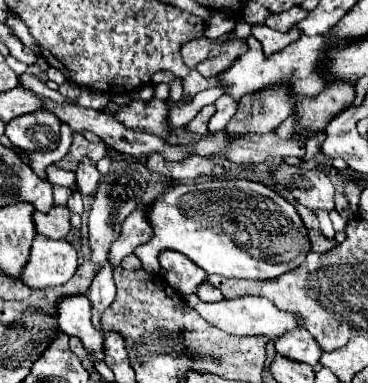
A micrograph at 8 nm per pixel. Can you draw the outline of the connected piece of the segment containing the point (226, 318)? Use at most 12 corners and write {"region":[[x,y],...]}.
{"region":[[260,295],[204,303],[184,299],[230,335],[266,335],[300,327]]}

